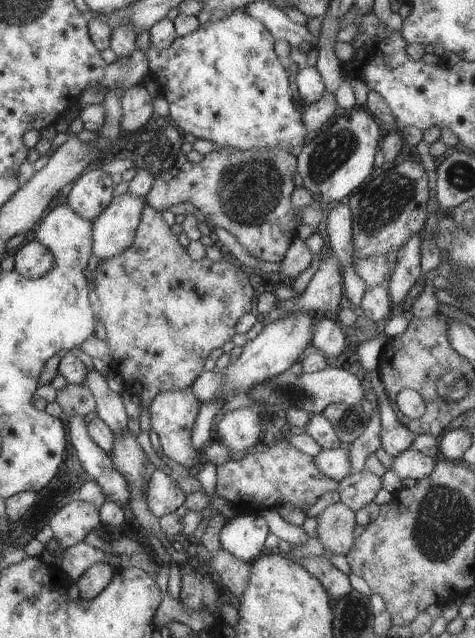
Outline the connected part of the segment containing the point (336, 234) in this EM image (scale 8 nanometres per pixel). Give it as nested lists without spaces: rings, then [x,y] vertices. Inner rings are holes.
[[[343,201],[337,202],[337,205],[333,206],[327,214],[327,241],[340,264],[349,262],[351,251],[353,251],[351,223],[352,215],[349,206]]]

